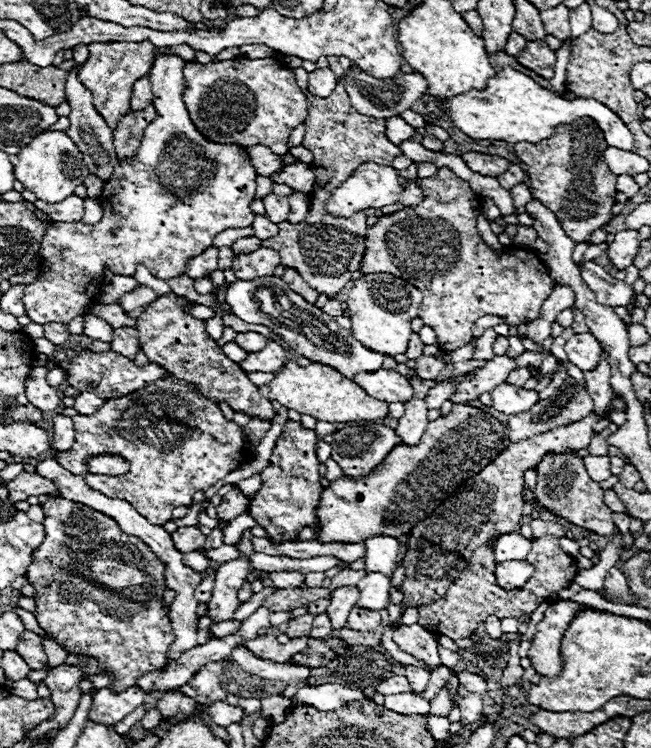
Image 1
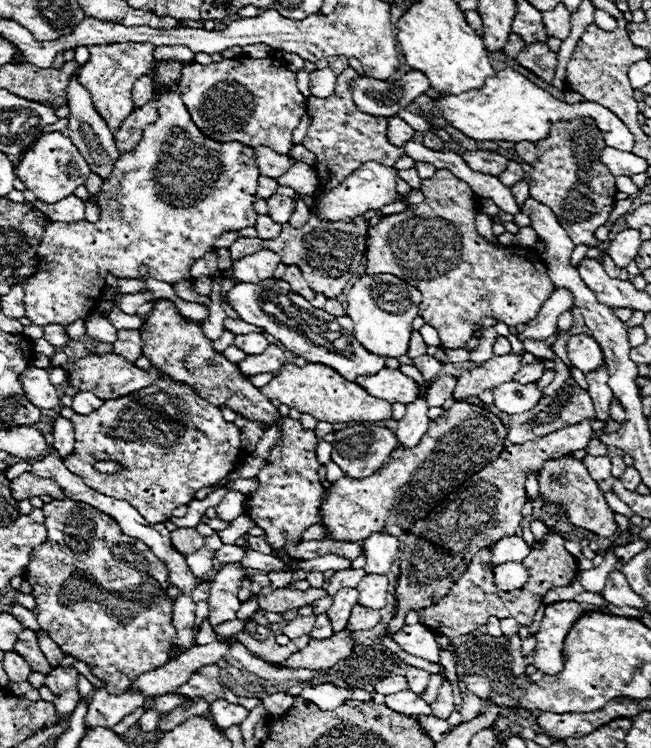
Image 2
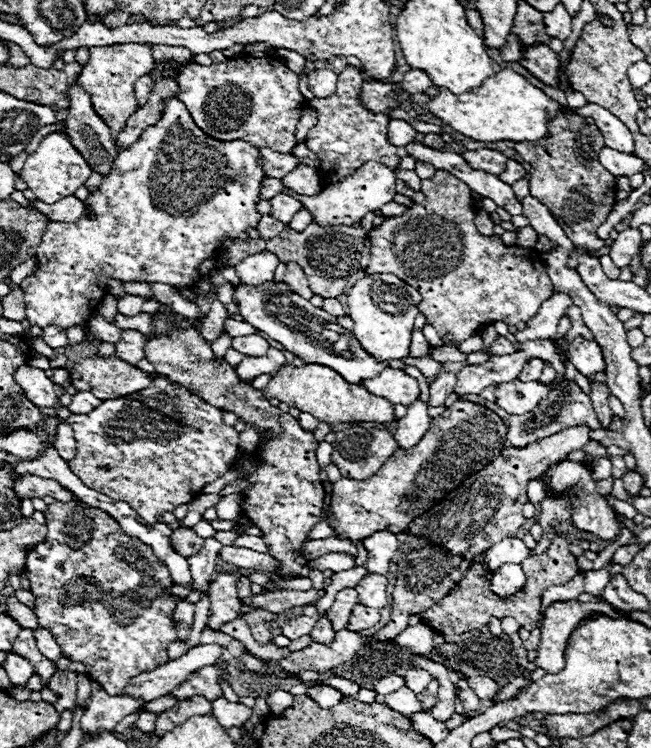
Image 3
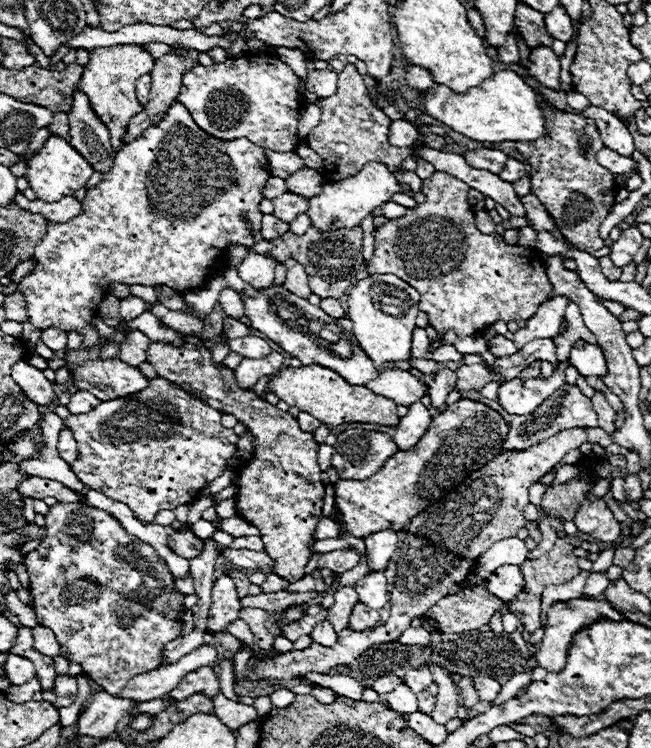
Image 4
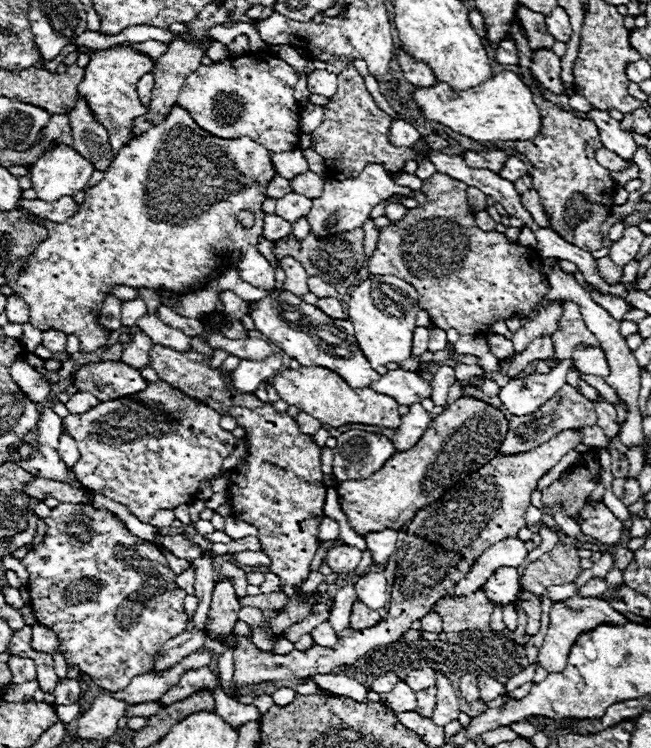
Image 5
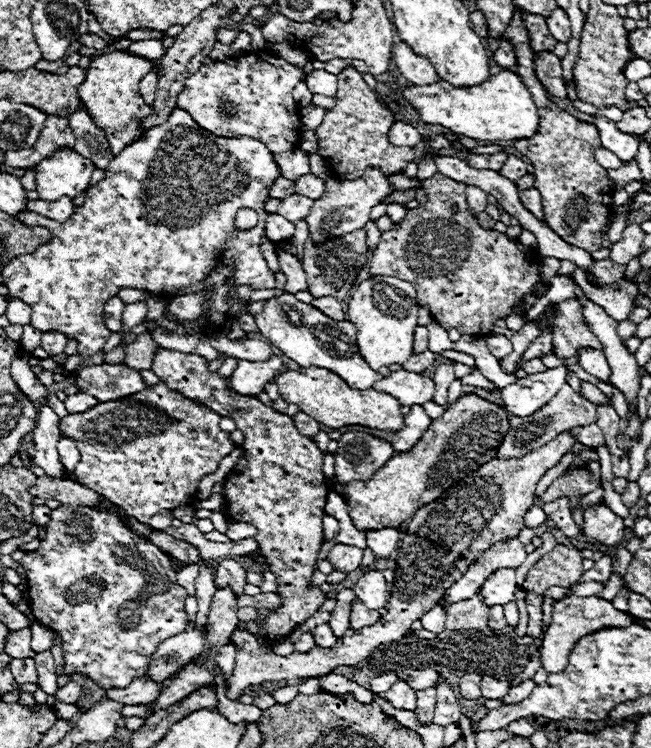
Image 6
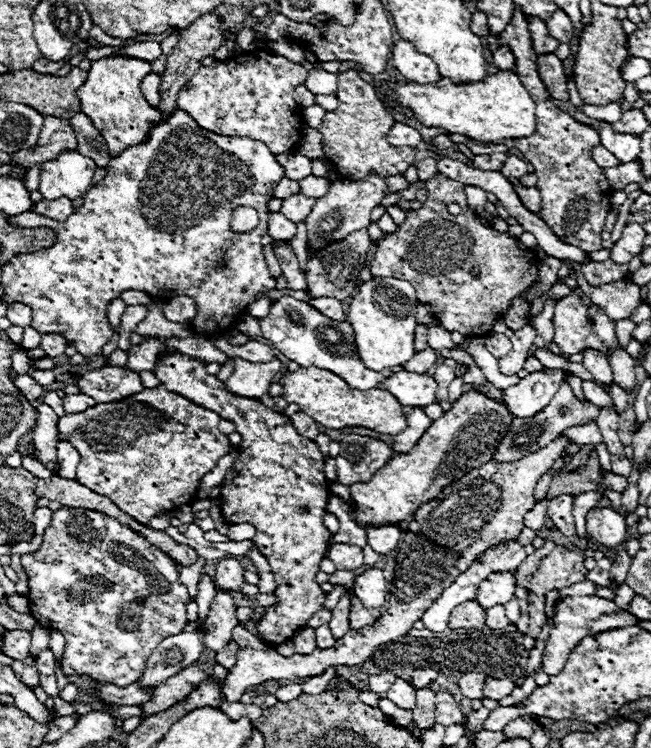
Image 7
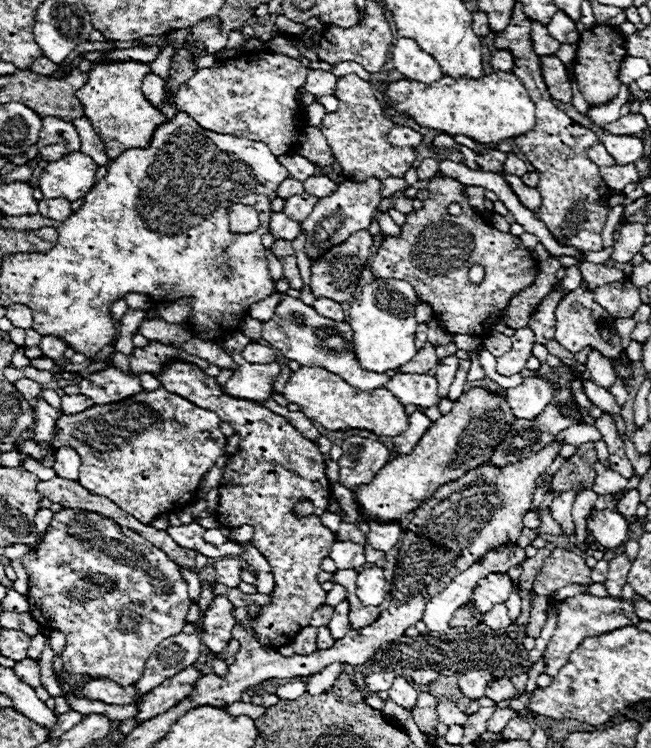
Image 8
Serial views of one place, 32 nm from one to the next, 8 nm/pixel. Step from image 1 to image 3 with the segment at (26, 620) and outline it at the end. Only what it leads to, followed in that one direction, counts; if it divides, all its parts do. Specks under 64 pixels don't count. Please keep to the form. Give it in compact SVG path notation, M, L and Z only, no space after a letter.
M15 595L7 598L7 606L9 609L8 614L13 617L22 628L30 628L34 630L39 627L33 610L20 603Z

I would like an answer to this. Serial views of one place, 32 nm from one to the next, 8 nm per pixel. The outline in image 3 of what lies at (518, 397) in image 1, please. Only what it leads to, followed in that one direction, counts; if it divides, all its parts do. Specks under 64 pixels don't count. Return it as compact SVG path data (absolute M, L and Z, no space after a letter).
M514 380L514 382L498 384L498 388L496 388L496 404L500 408L504 408L508 414L526 414L526 412L532 412L550 394L550 386L552 384L554 384L554 380L550 384L542 384L540 380L530 380L530 382Z

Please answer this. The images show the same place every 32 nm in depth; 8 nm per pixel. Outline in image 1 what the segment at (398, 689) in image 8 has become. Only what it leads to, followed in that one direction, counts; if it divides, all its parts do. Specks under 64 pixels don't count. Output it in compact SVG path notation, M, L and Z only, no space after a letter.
M402 692L402 694L390 694L386 696L386 702L384 706L388 710L394 710L398 714L422 714L422 716L428 716L430 714L430 704L420 698L418 694L412 694L412 692Z

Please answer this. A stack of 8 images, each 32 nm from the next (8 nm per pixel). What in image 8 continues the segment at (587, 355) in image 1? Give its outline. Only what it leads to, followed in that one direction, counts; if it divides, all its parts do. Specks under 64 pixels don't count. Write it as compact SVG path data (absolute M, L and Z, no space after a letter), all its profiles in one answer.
M596 350L588 356L586 368L588 368L588 372L590 372L590 380L592 380L596 386L602 386L602 388L610 390L610 386L616 382L616 374L614 374L614 368L612 368L610 358L602 356L602 354L596 352Z

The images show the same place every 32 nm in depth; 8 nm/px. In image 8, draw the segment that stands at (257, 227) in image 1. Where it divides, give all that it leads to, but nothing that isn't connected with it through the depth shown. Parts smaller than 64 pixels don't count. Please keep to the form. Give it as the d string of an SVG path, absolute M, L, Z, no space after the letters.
M274 212L270 218L270 232L278 240L294 240L300 234L300 224L290 220L284 212Z

